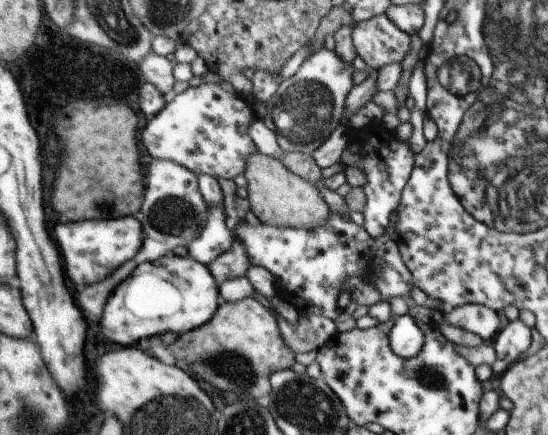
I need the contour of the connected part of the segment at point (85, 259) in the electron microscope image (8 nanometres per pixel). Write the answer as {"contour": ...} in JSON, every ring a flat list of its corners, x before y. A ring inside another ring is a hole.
{"contour":[[134,216,115,217,103,221,77,221,57,225,53,239,61,249,63,267,75,285,91,285,113,273,121,263,133,259,143,245,142,223]]}

